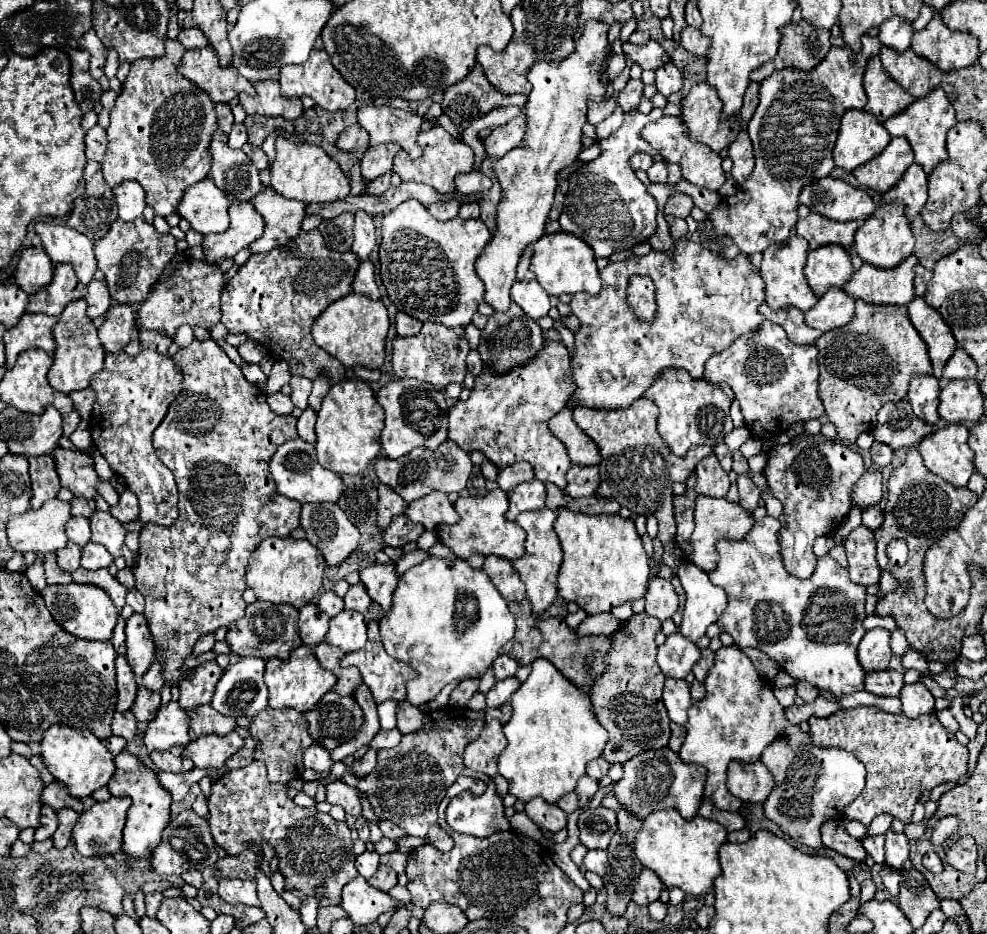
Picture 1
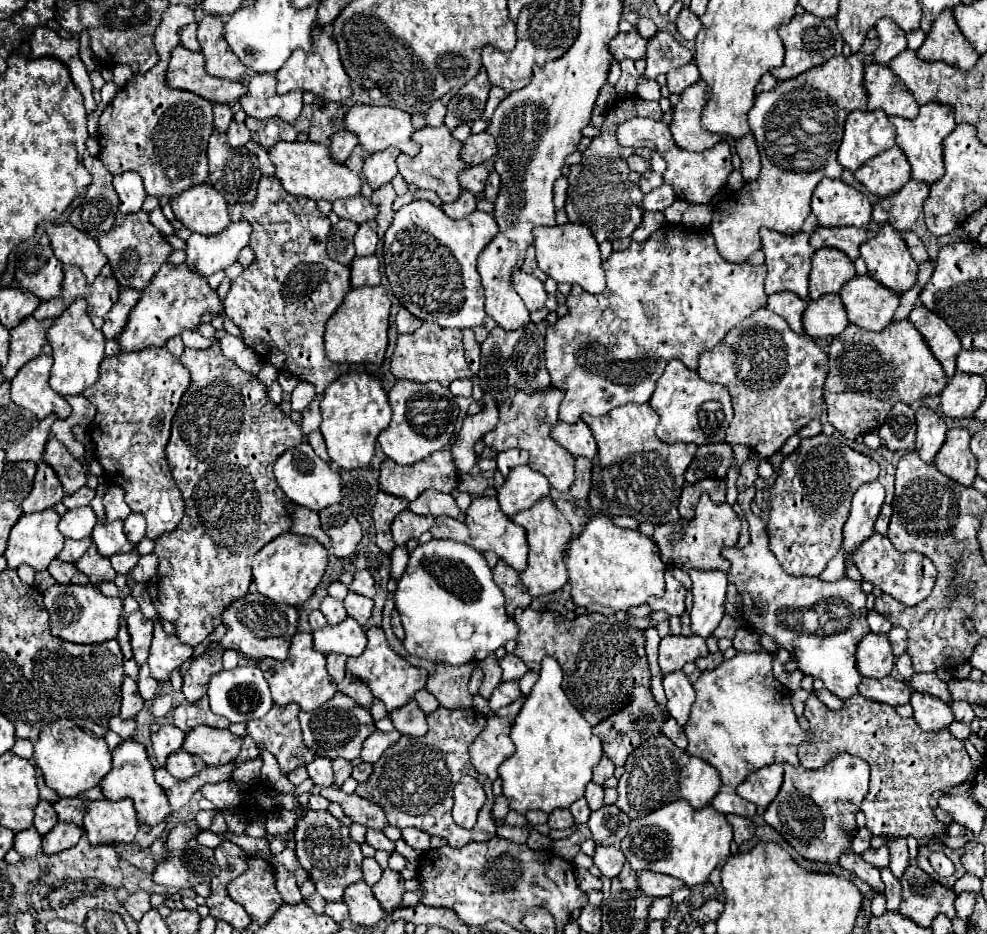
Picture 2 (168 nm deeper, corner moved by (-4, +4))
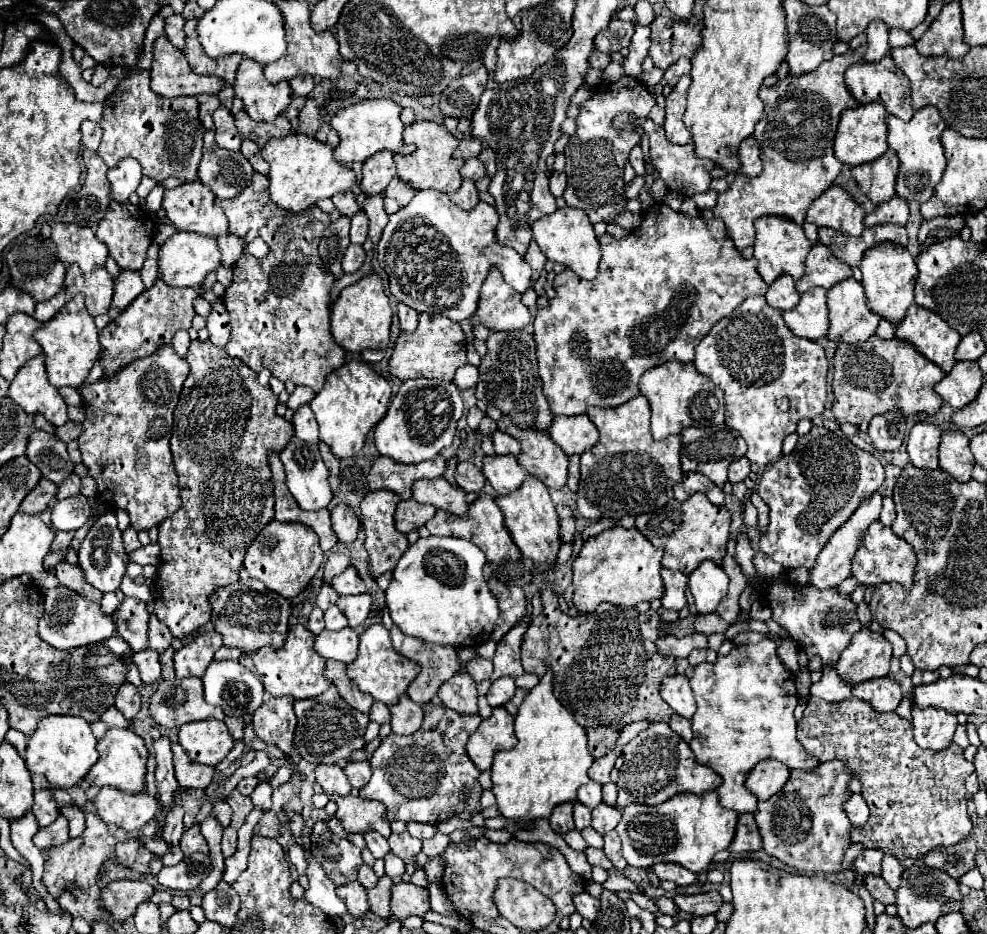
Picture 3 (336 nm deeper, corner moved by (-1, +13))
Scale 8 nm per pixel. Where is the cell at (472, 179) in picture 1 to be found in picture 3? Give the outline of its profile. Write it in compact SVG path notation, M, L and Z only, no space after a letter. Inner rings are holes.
M467 159L465 165L463 165L459 171L461 171L461 177L463 177L463 179L473 179L473 181L477 181L477 179L485 177L485 165L483 165L479 159Z

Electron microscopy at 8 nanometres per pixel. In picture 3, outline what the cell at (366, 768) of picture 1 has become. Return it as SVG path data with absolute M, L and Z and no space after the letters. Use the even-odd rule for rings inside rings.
M353 761L353 763L347 763L345 765L345 775L349 779L349 783L357 789L365 787L369 777L371 777L371 767L369 767L369 761Z

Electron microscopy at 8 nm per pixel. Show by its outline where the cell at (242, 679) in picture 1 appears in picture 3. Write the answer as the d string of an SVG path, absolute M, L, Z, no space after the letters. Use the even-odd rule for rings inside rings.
M211 661L201 681L205 687L205 701L215 707L221 707L227 717L247 719L263 703L263 695L265 695L263 683L245 665L237 661Z

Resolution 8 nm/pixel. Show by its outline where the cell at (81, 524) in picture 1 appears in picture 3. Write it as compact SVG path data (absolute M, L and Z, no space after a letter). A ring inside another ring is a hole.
M73 495L63 501L55 501L51 509L51 525L57 531L75 531L87 523L89 503L83 495Z

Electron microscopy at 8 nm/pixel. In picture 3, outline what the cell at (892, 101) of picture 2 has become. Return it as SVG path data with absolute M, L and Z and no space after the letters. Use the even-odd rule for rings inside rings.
M885 55L877 63L855 63L855 65L851 65L845 73L845 83L847 83L847 89L851 91L851 95L861 105L881 101L885 105L887 113L891 113L903 121L909 121L913 117L913 107L911 107L911 97L909 97L909 81L901 73L901 69L893 63L891 55Z

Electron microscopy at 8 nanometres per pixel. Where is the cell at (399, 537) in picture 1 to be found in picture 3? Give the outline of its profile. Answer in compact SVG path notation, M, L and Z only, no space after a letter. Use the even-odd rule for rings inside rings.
M413 499L401 501L395 511L395 527L401 533L409 533L413 529L423 527L429 519L433 519L435 507L433 505L421 505Z

